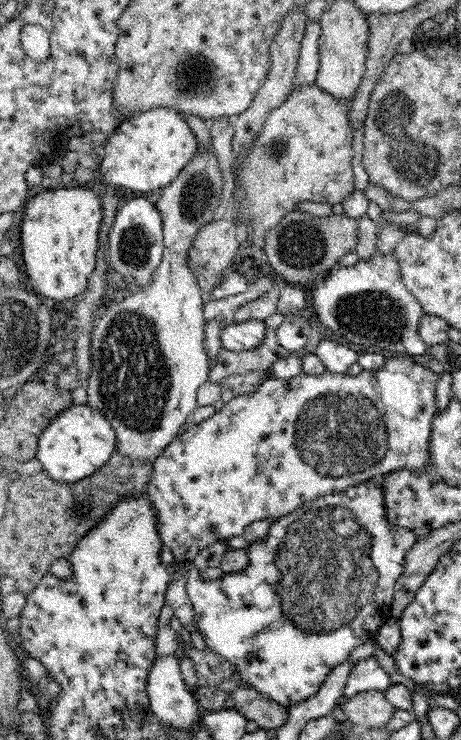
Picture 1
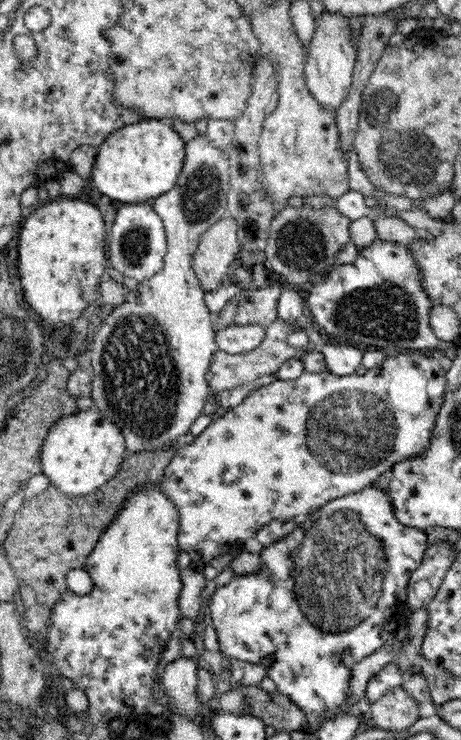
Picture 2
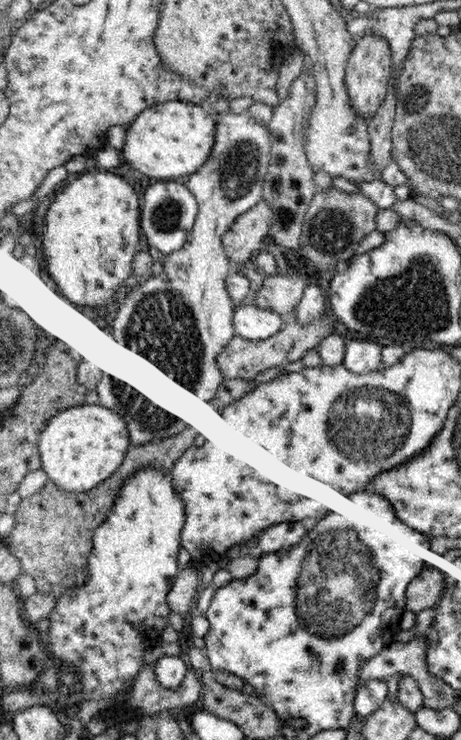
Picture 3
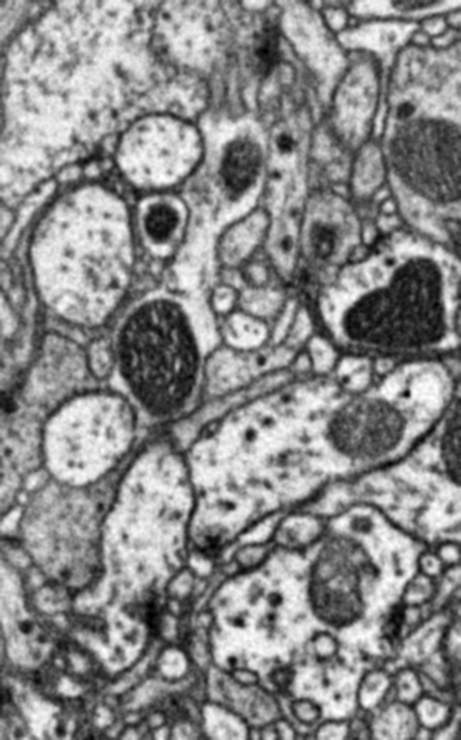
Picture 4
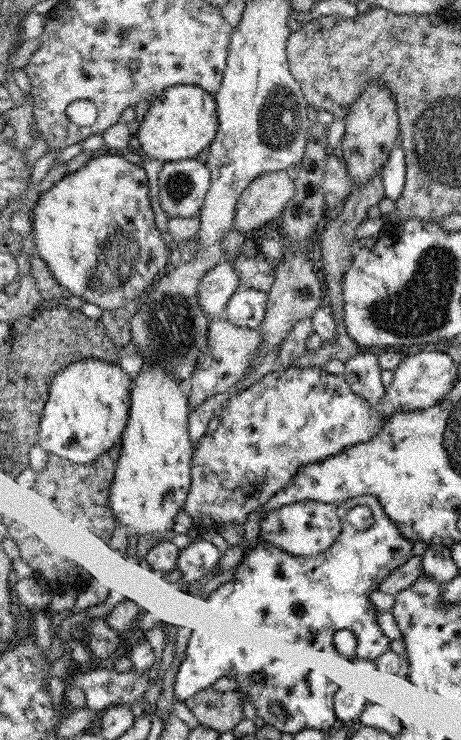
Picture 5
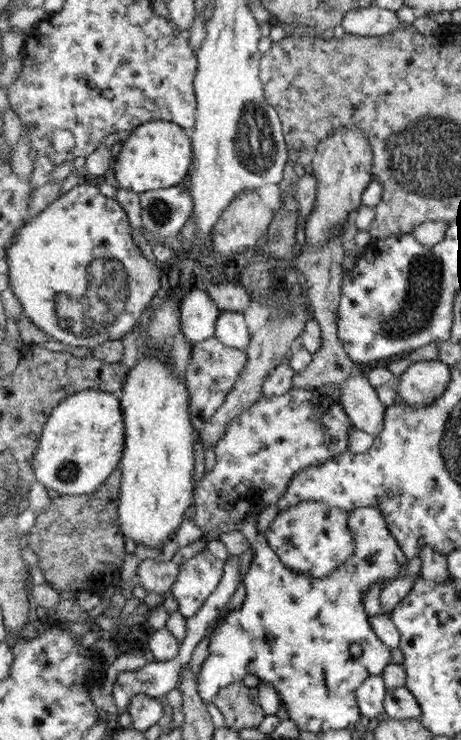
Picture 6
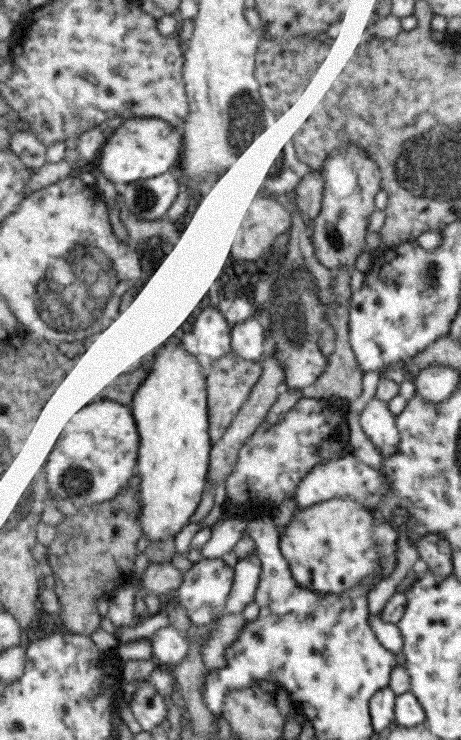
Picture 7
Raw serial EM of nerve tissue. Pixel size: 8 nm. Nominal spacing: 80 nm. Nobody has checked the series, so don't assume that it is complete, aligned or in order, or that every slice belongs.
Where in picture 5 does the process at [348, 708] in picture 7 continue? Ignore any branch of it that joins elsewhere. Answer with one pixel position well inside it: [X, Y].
[283, 608]

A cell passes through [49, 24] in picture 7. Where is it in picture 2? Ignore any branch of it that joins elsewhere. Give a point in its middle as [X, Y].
[29, 117]

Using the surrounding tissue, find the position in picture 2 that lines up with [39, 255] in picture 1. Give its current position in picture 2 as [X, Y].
[40, 268]

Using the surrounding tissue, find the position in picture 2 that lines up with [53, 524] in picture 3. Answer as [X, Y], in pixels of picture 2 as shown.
[53, 532]

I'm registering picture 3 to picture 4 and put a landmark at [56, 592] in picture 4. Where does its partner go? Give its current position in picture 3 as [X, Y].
[50, 601]

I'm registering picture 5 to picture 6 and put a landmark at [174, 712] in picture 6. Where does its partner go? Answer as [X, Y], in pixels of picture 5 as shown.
[147, 717]

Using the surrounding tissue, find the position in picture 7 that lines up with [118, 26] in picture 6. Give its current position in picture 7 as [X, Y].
[106, 18]

